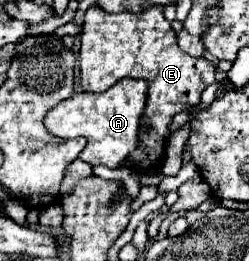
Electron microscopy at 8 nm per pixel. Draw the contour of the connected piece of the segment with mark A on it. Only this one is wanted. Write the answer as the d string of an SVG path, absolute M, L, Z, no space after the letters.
M121 79L111 89L103 93L87 93L79 91L67 101L61 101L45 115L45 123L49 133L83 133L87 139L87 145L81 153L81 159L93 167L107 165L111 169L121 167L129 155L139 145L139 123L141 115L145 111L145 99L147 99L149 83L145 79Z

